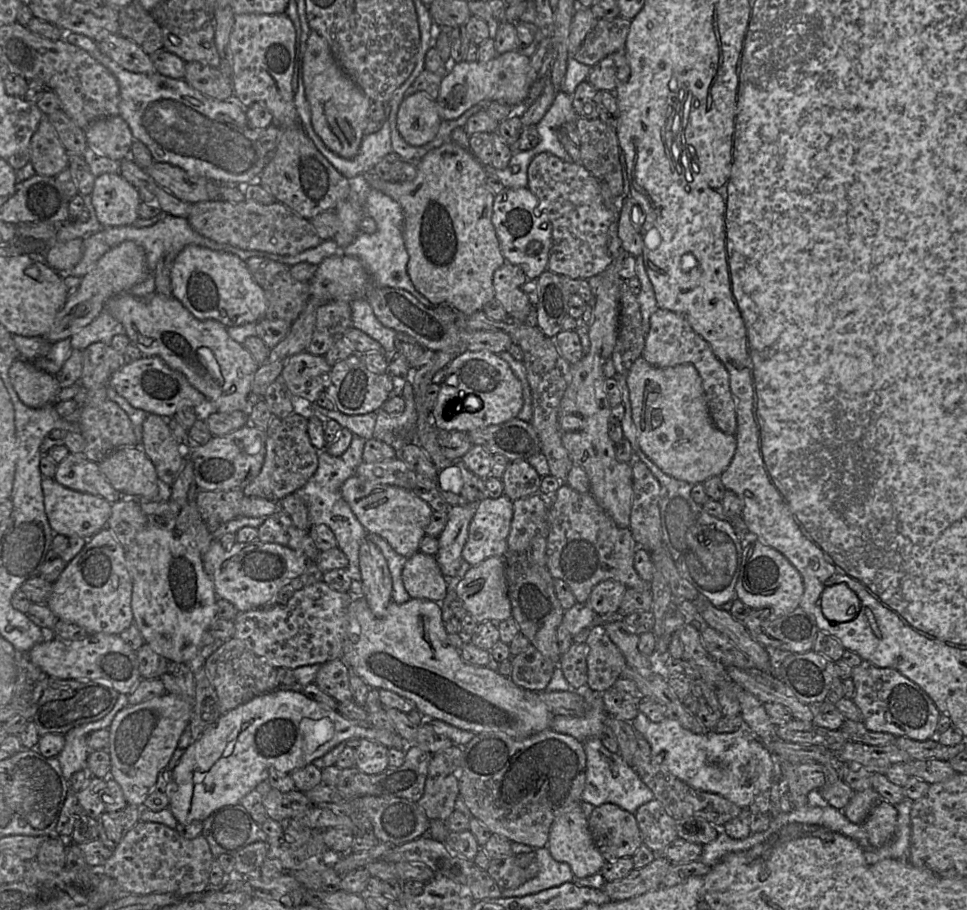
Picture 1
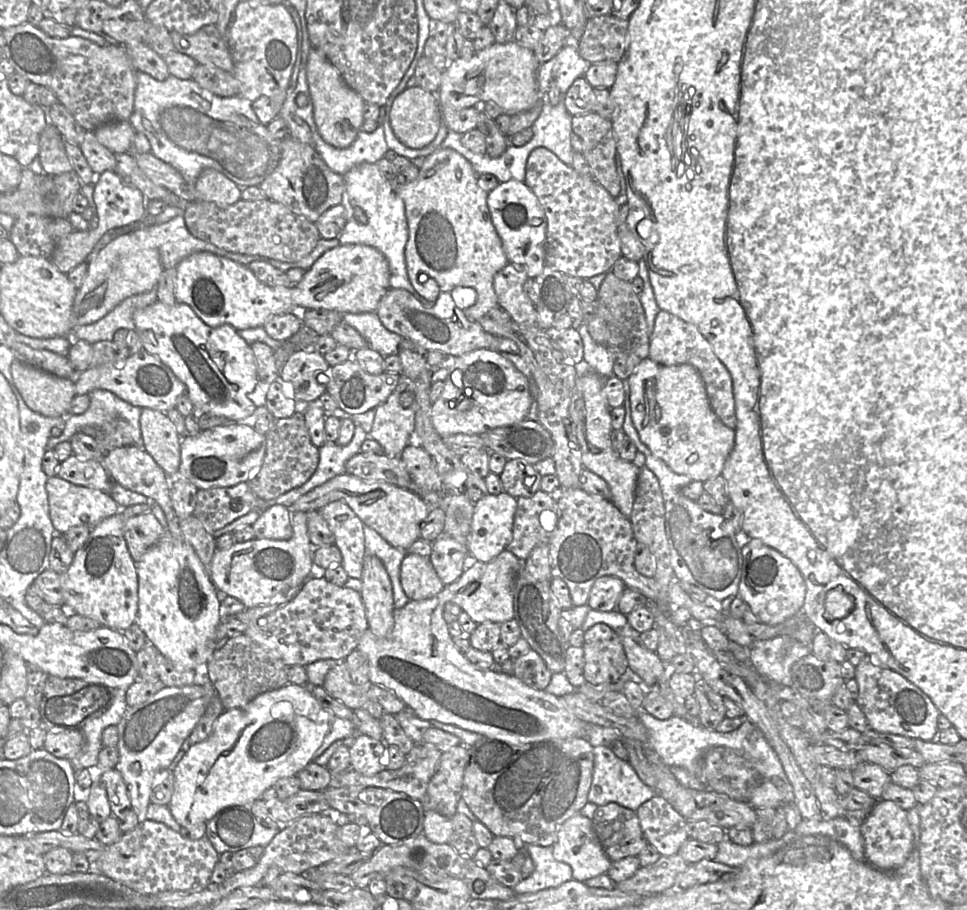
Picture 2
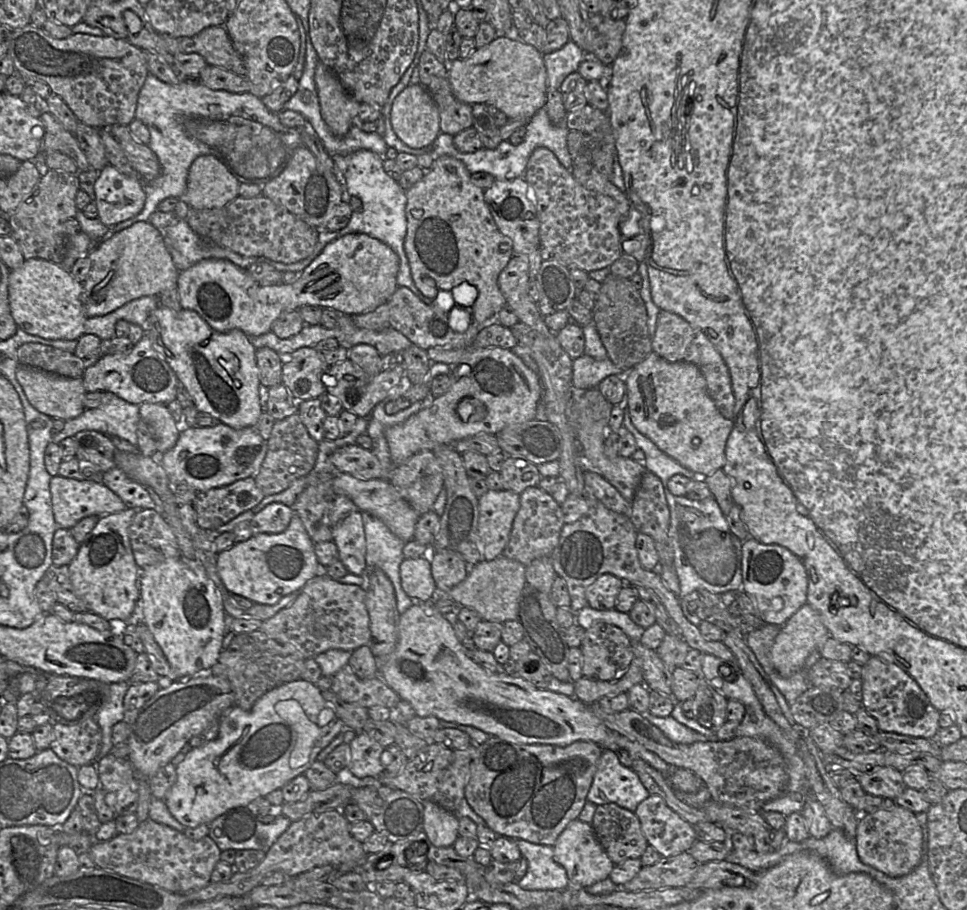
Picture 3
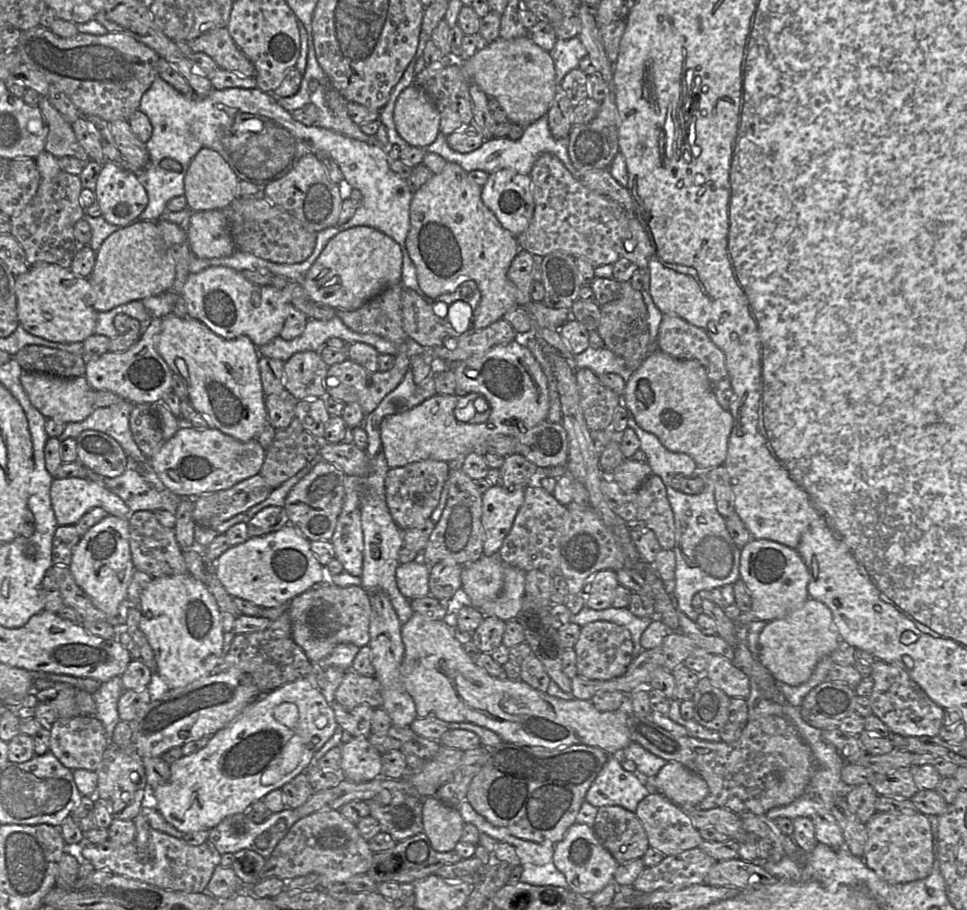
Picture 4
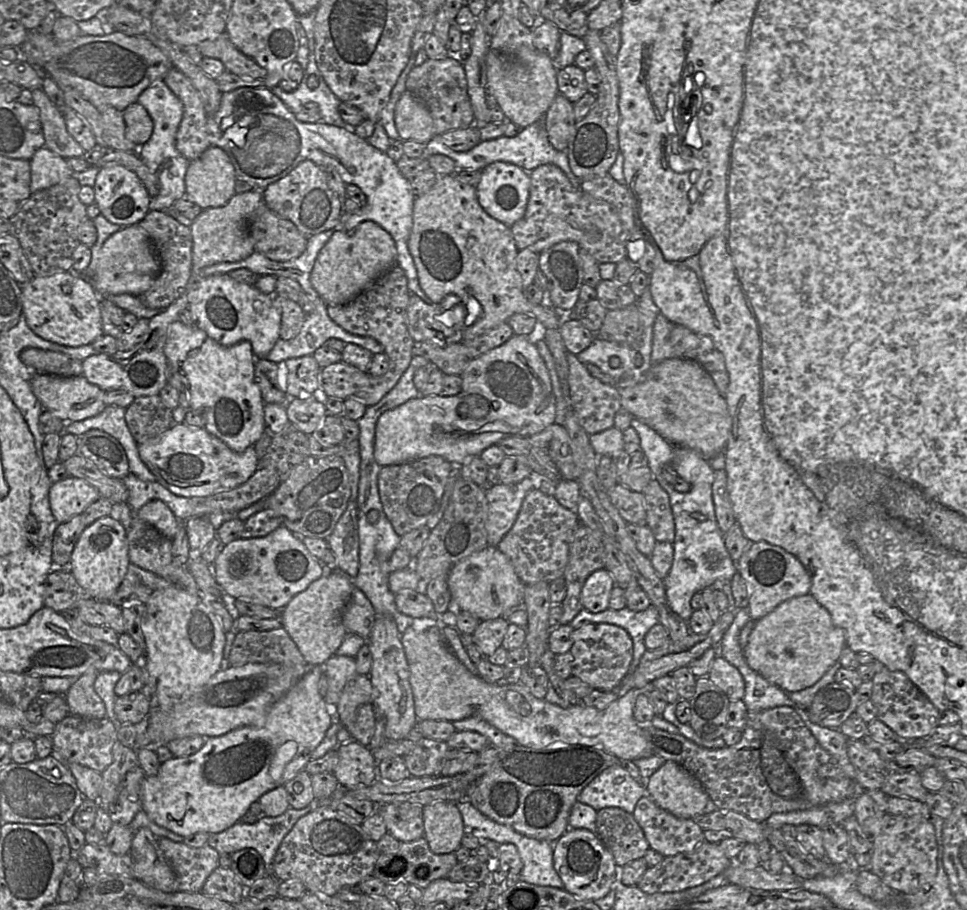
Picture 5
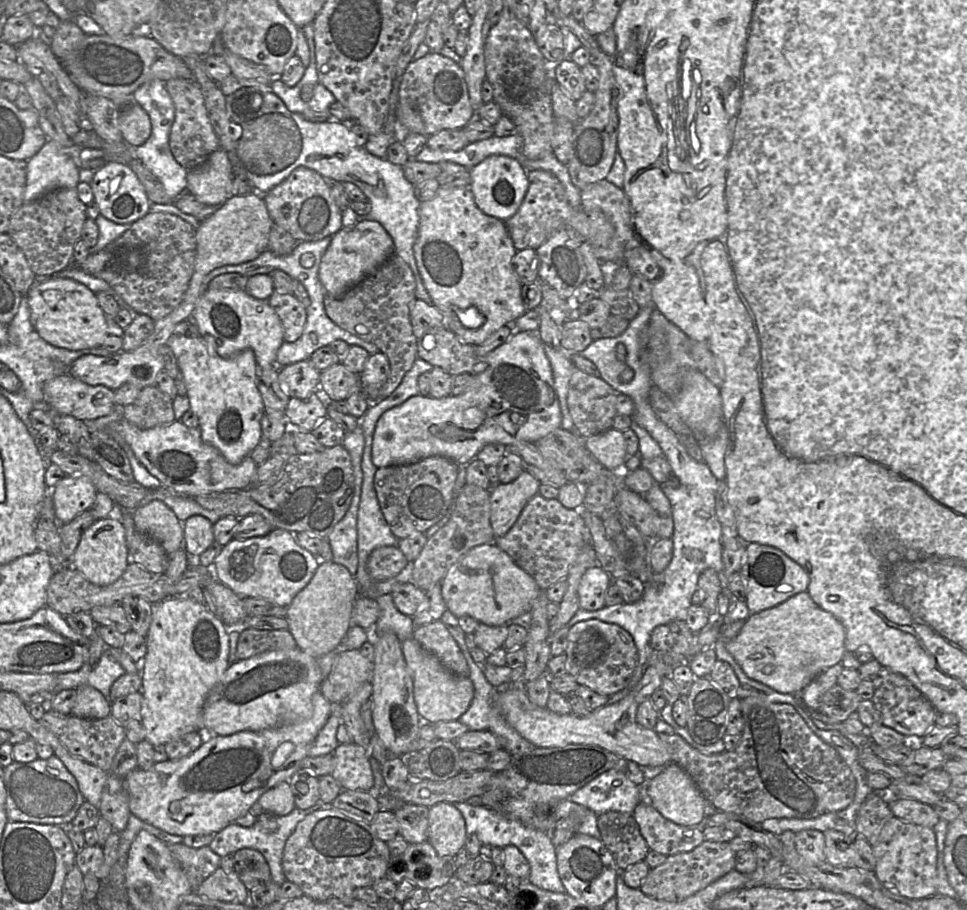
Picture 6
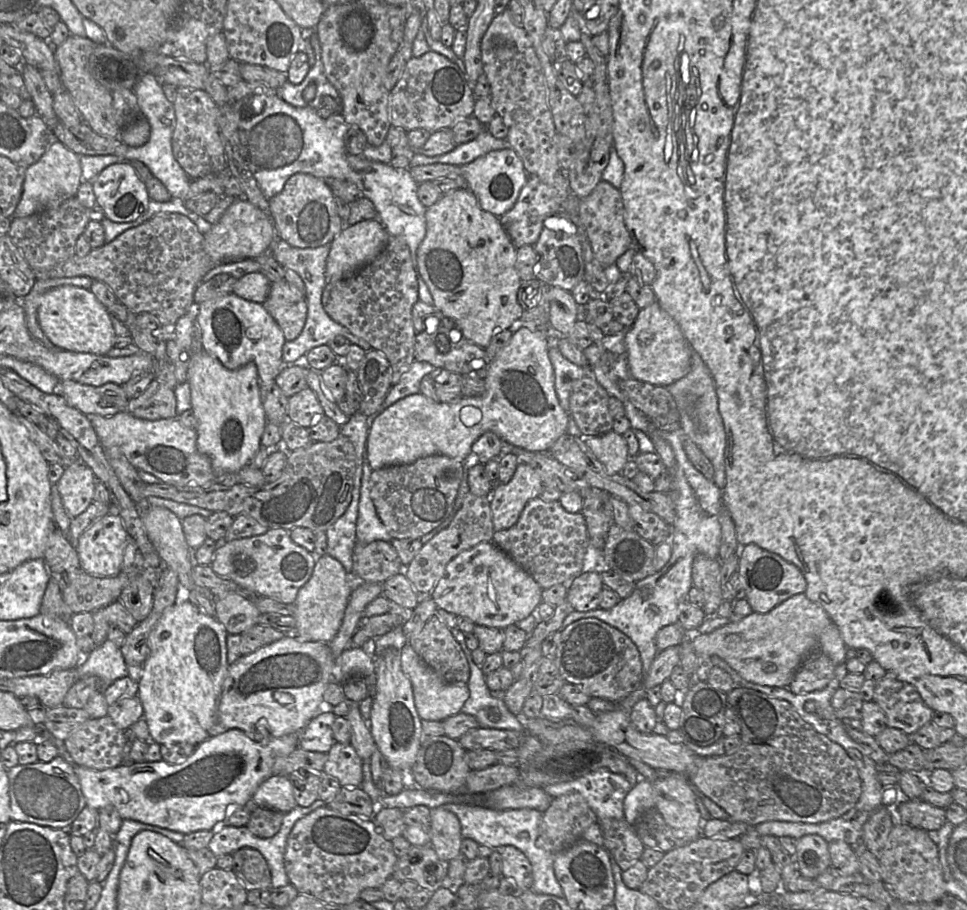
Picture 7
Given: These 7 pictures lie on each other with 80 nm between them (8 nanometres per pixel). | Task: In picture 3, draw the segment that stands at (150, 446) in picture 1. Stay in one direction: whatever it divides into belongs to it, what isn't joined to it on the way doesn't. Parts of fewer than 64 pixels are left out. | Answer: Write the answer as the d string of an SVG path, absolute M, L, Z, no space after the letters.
M143 403L139 405L141 420L150 429L159 455L170 450L176 444L180 431L177 423L164 404Z

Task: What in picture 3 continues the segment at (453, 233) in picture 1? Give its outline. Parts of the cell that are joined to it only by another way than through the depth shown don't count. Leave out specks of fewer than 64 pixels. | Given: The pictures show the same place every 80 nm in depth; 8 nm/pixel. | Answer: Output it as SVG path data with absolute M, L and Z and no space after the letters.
M438 156L432 163L429 169L425 170L425 174L421 180L405 190L406 194L406 219L407 219L407 234L404 241L404 249L409 262L411 276L417 289L426 297L435 299L440 291L451 291L462 282L468 282L475 286L478 290L478 297L475 302L467 309L470 312L471 320L482 326L490 321L496 321L496 315L502 307L506 305L506 300L498 286L498 276L501 271L507 266L510 259L514 255L512 240L502 234L498 229L494 218L490 212L487 203L484 200L484 189L476 185L471 178L470 172L467 170L464 163L452 156Z

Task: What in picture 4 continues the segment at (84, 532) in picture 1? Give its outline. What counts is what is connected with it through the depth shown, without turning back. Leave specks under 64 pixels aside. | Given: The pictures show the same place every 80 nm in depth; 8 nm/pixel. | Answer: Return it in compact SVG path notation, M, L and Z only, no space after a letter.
M55 477L51 484L50 496L57 523L61 526L76 525L84 514L95 507L101 507L108 515L120 518L128 518L131 514L131 511L125 502L105 487L101 480L78 477Z

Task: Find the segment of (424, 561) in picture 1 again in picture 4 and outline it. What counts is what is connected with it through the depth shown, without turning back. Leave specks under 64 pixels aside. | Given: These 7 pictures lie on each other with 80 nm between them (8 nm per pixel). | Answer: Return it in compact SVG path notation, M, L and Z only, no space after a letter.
M425 562L399 564L396 569L396 582L400 592L409 600L429 595L429 573L430 566Z

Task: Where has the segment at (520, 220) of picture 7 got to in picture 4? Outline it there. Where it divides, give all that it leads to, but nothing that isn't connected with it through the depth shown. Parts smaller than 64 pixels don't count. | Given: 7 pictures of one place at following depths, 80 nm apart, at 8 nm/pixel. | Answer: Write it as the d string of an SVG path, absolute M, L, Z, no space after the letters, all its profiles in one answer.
M548 152L540 155L529 175L534 213L527 230L516 236L520 249L535 257L563 251L584 258L593 267L614 264L624 257L623 241L629 232L629 216L619 203L585 187L557 156Z

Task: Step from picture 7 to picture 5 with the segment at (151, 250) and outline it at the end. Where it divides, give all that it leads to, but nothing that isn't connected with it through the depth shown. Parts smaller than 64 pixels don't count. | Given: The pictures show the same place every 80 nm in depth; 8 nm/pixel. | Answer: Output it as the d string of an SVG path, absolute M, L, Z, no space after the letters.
M155 210L149 211L138 224L149 234L157 250L162 268L152 286L137 297L148 308L164 310L183 294L192 275L193 240L191 229L168 213Z

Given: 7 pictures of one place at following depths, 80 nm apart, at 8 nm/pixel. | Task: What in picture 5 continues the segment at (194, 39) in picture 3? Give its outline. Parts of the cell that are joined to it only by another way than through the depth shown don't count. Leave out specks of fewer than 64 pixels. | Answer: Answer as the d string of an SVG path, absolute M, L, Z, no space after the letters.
M225 32L213 40L200 42L197 49L202 56L220 60L227 71L244 79L263 81L266 77L266 69L239 51Z

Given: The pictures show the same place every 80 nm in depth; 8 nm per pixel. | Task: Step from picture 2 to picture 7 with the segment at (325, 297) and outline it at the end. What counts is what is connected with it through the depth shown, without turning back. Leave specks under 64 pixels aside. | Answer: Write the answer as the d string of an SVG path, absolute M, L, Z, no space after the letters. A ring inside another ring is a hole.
M377 218L345 225L330 243L327 283L345 279L371 263L386 247L389 234ZM234 293L202 302L196 309L196 322L202 334L203 350L217 358L227 369L254 362L260 382L275 380L285 343L283 331L263 304L247 301Z

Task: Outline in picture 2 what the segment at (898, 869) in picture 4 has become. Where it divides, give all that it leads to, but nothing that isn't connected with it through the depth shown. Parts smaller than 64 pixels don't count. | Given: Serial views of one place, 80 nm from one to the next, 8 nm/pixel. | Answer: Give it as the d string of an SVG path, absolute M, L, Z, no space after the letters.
M883 798L876 800L867 815L859 821L858 826L864 842L865 857L868 862L871 862L876 866L873 868L881 870L895 870L905 863L914 849L914 836L908 821L907 811L896 805L893 801L885 800Z

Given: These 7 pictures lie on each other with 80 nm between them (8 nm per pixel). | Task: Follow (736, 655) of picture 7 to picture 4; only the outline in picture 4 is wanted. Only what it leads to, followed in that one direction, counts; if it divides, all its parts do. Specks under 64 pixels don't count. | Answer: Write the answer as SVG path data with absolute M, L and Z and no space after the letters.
M808 598L798 609L782 619L766 623L759 635L758 661L775 680L797 686L809 679L823 656L830 656L837 647L840 634L829 608L819 600Z

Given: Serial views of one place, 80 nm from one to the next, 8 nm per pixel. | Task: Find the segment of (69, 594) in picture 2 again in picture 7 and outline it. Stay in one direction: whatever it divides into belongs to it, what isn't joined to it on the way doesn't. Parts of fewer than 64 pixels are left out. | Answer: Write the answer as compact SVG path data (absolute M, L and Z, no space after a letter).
M116 512L101 517L79 537L76 552L80 568L96 577L117 576L127 541L128 533Z

